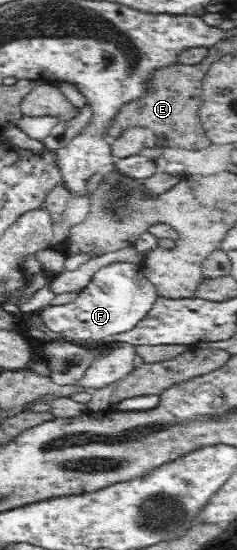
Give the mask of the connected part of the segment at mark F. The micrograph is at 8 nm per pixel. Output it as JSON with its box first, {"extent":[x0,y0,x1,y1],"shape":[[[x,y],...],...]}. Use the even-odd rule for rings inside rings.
{"extent":[39,262,159,385],"shape":[[[117,262],[103,267],[93,274],[88,285],[83,290],[79,291],[77,299],[73,303],[67,305],[46,306],[39,311],[39,319],[45,327],[53,333],[59,333],[59,339],[45,340],[43,347],[43,363],[47,368],[49,377],[59,385],[75,385],[85,375],[86,369],[91,368],[94,361],[99,357],[109,356],[114,352],[113,343],[118,343],[117,337],[127,332],[131,332],[153,309],[158,301],[159,295],[155,285],[152,285],[149,279],[143,273],[143,265],[134,263]],[[93,341],[95,347],[83,347],[81,343]]]}

